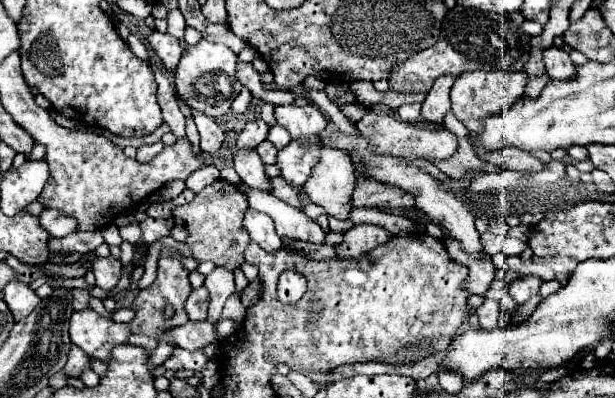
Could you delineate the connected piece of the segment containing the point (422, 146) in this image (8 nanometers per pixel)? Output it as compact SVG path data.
M390 109L390 113L382 113L382 111L366 111L366 115L356 123L358 131L364 137L370 137L372 145L378 151L390 153L390 155L398 155L398 157L406 157L406 159L426 159L426 161L434 161L434 159L450 159L454 155L454 151L458 149L456 143L456 135L448 129L438 129L438 131L430 131L412 123L406 123L400 119L396 109Z

